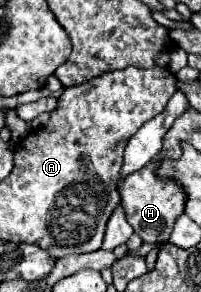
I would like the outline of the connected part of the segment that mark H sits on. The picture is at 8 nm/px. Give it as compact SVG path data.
M149 162L145 168L129 174L119 182L119 194L121 194L121 204L127 216L127 222L133 226L135 234L141 236L143 242L147 244L163 244L167 242L175 220L183 214L185 206L185 192L179 188L179 184L171 180L157 180L155 178L155 164Z

